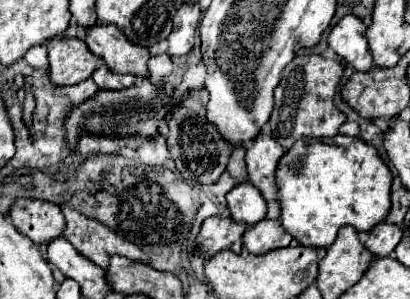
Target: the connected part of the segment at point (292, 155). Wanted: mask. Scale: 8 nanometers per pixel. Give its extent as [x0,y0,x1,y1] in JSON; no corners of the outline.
[277,137,391,247]

